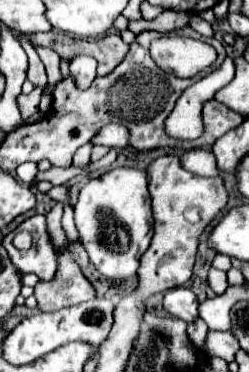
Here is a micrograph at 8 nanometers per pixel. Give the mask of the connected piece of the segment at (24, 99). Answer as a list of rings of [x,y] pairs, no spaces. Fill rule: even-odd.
[[[34,88],[29,95],[20,94],[17,97],[17,107],[21,111],[23,121],[27,121],[33,113],[39,112],[39,101],[41,101],[42,88]]]

